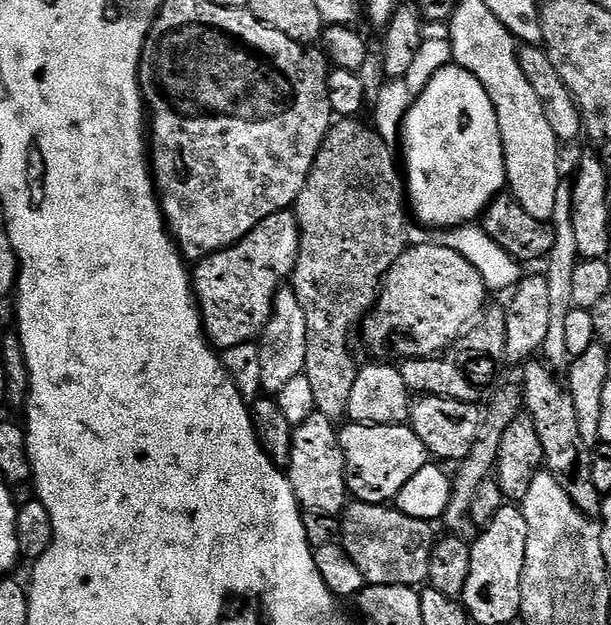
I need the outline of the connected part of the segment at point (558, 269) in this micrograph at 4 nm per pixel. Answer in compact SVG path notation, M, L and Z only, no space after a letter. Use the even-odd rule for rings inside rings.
M561 184L558 188L558 200L554 204L554 216L550 223L554 232L554 248L550 248L546 259L546 277L550 284L550 332L546 332L546 340L542 351L547 365L553 371L567 371L570 365L568 349L566 348L566 316L570 316L573 310L572 301L574 268L577 262L581 261L578 252L578 239L574 237L574 220L572 219L572 187L568 184Z

